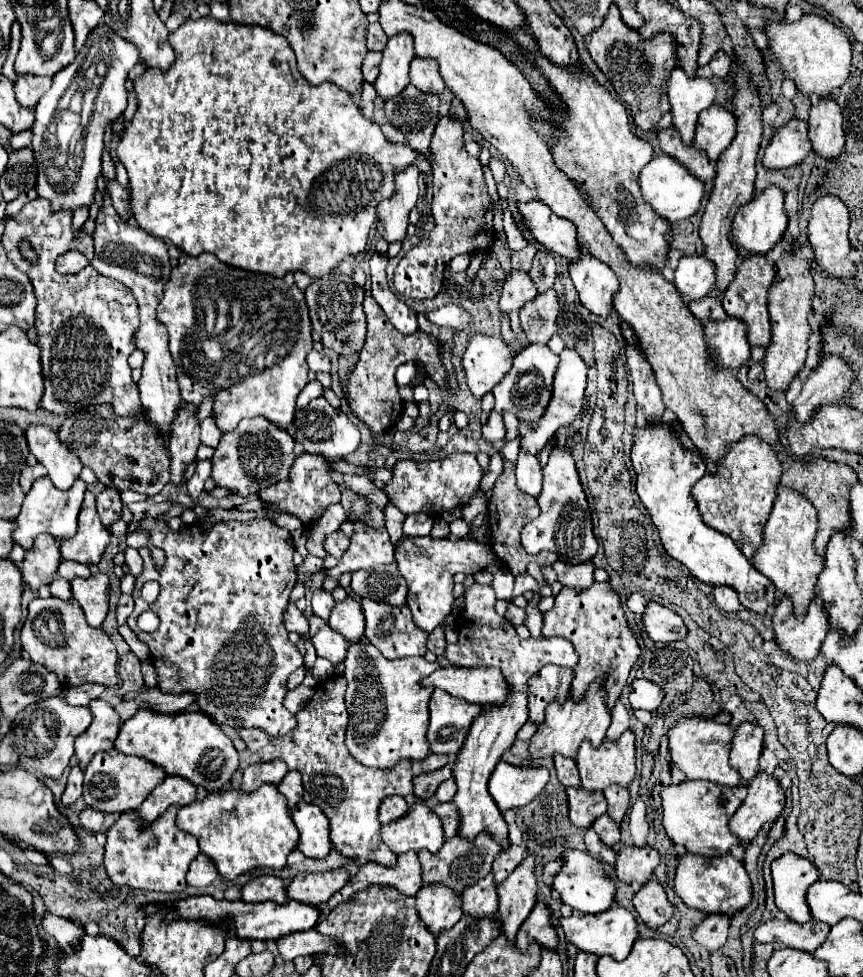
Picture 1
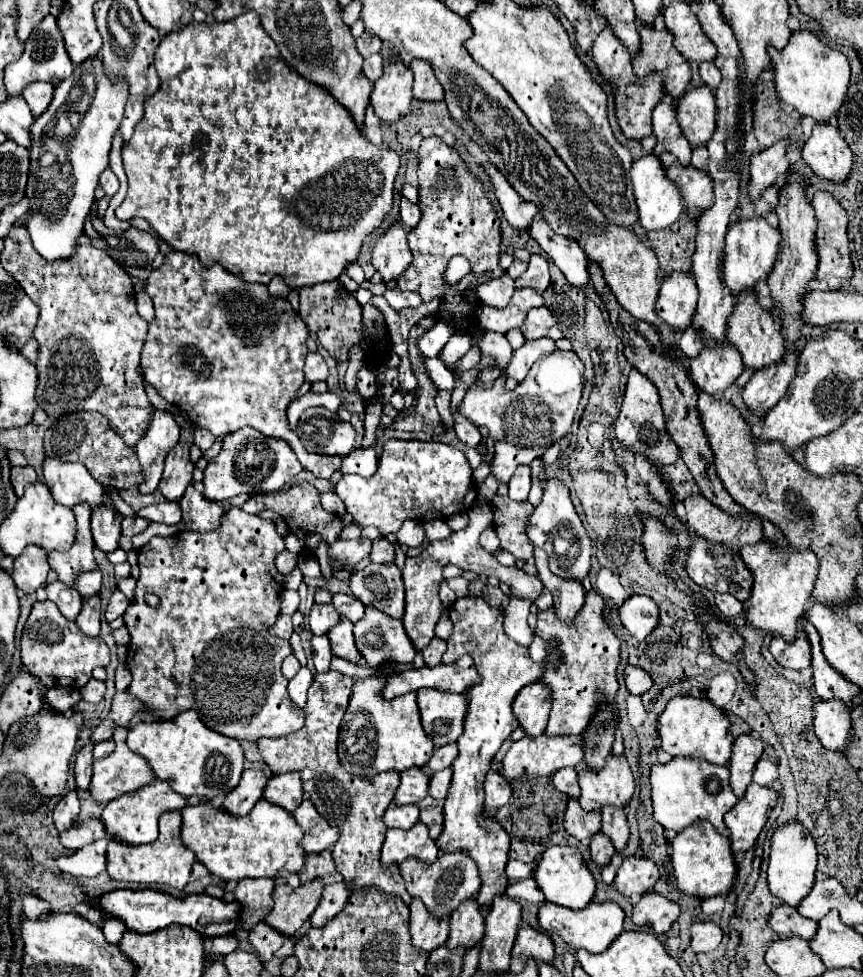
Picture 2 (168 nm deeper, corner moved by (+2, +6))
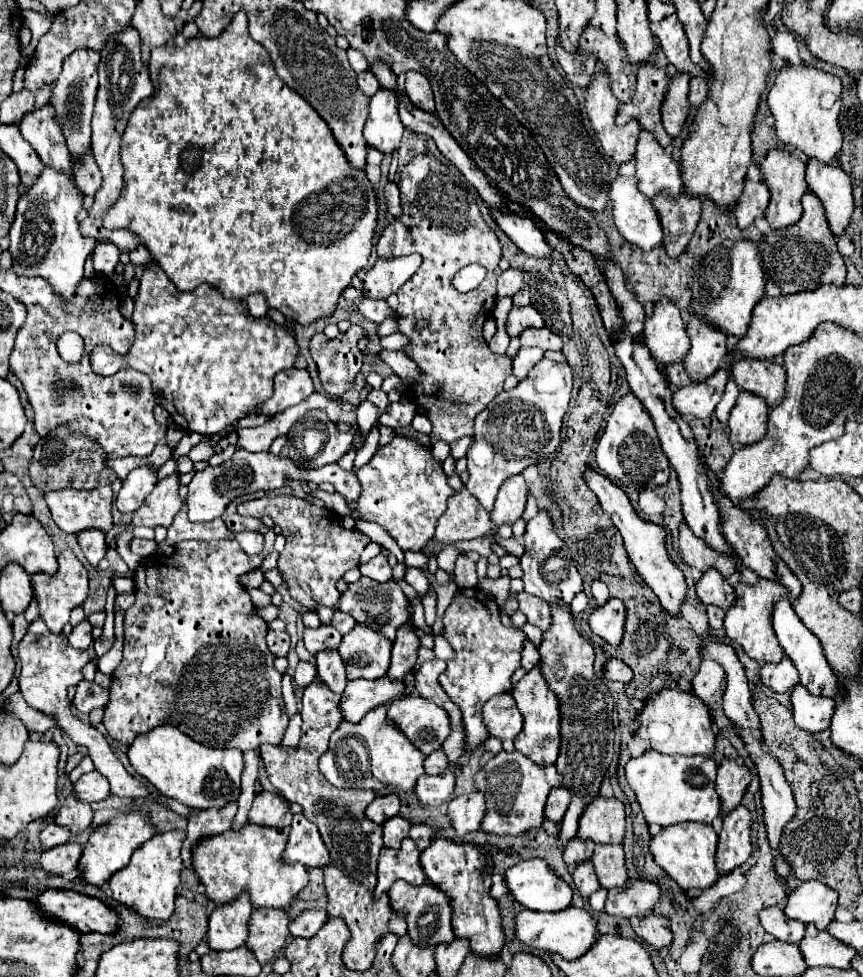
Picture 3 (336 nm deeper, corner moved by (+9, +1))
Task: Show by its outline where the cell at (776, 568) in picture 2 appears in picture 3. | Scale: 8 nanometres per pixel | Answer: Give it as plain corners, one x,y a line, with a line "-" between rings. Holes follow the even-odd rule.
731,575
729,583
735,587
735,599
737,605
733,605
727,615
725,615
725,635
729,641
737,643
743,647
743,651
755,659
757,663
777,663
783,659
781,647
777,647
777,639
773,635
771,627
771,611
773,611
773,601
779,597
787,597
787,587
783,587
777,581
767,581
759,579
755,585
743,585
739,583
739,575

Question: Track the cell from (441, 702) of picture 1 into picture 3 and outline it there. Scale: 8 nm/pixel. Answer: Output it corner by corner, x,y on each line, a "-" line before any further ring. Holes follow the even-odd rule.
415,695
393,701
387,717
423,755
441,749
451,731
447,713
435,703
429,703
429,699

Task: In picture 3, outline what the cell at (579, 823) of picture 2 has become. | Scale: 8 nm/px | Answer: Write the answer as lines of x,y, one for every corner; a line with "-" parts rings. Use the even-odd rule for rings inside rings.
571,839
571,841
565,845
563,859
565,859
567,867
577,867
579,863
585,863
585,861
589,861
589,859
591,859
593,849
595,849
595,843
593,843
593,841

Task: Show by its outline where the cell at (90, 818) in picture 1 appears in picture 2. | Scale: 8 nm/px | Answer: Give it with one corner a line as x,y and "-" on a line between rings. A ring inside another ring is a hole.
88,818
72,826
72,830
66,830
64,834
60,834
60,842
68,850
80,850
86,844
100,840
100,838
106,838
104,824
100,822
100,818

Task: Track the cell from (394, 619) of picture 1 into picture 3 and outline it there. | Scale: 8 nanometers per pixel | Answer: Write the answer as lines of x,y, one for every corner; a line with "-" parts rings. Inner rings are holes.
355,625
355,629
343,635
339,645
339,655
345,663
345,675
353,679
381,679
389,669
391,641
381,633
365,625

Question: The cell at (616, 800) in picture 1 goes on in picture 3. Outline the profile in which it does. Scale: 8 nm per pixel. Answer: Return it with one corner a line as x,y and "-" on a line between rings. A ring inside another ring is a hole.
597,845
591,861
603,889
623,889
629,881
621,845

